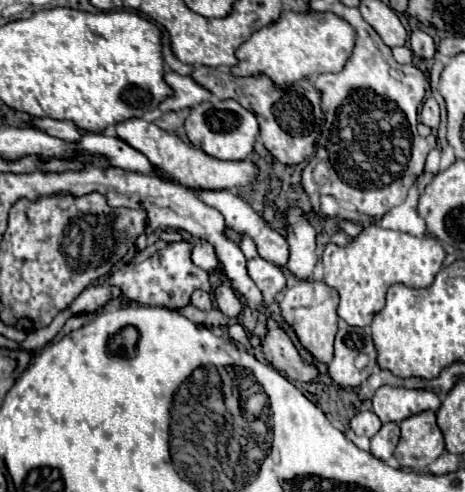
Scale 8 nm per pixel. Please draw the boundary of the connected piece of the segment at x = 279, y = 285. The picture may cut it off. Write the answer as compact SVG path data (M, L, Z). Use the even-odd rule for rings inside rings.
M254 257L248 261L248 275L258 285L264 295L264 301L270 305L276 295L286 287L286 277L274 263L268 263L262 257Z

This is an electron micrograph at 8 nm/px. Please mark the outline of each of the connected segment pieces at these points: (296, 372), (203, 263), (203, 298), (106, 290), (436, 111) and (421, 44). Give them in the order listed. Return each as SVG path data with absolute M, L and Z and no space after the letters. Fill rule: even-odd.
M268 319L266 323L266 337L260 343L260 353L264 355L264 359L280 373L284 373L288 379L298 381L298 383L316 383L318 381L318 367L304 361L298 353L298 349L294 347L290 335L286 333L286 329L274 321Z
M194 239L192 243L192 261L194 265L212 271L218 267L218 257L214 253L214 247L206 239Z
M194 291L192 293L192 305L198 309L212 309L212 297L206 291Z
M90 285L86 287L70 305L72 315L80 315L80 313L94 313L96 309L104 307L110 299L118 299L122 295L122 291L114 285Z
M428 97L428 99L424 101L420 119L422 119L422 123L428 125L430 129L436 129L436 127L438 127L438 123L440 123L440 107L438 107L438 103L434 101L434 97Z
M412 29L410 37L408 37L408 43L410 43L410 49L416 57L422 57L422 59L432 59L434 53L436 53L436 43L434 39L422 31L422 29Z

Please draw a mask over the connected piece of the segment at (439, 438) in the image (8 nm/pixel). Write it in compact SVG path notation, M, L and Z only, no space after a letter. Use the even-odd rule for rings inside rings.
M434 411L410 415L400 423L402 435L394 449L394 457L402 467L422 469L434 463L444 451L444 435L436 423Z

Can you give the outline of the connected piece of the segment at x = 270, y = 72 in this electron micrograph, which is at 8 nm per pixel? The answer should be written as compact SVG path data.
M284 11L278 21L256 31L236 49L238 63L230 67L236 77L266 75L276 87L288 87L318 73L338 73L354 47L354 29L332 13L292 13Z

